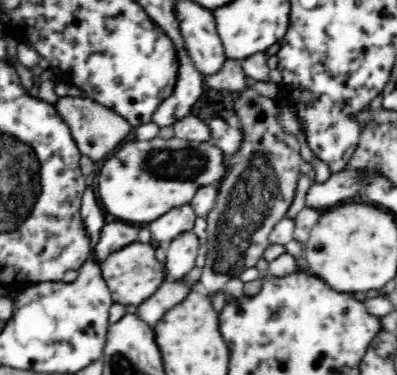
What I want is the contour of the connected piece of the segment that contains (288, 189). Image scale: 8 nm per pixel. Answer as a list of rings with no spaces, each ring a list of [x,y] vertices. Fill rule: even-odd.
[[[248,88],[236,101],[235,114],[242,123],[245,137],[238,153],[227,155],[227,172],[217,188],[217,198],[211,212],[207,215],[207,239],[205,265],[198,285],[202,292],[212,296],[225,289],[226,283],[234,277],[240,277],[246,269],[255,267],[269,247],[269,235],[274,226],[285,218],[286,211],[296,193],[296,183],[302,175],[300,165],[303,162],[300,156],[300,143],[296,137],[285,133],[276,120],[276,109],[280,100],[268,99],[254,89]]]

